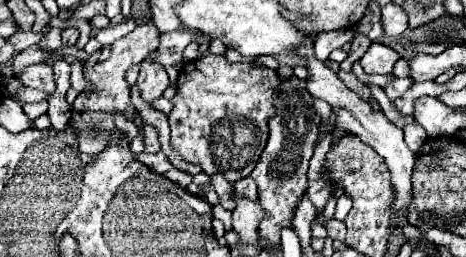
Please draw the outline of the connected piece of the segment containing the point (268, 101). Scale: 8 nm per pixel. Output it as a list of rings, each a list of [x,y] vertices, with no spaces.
[[[205,55],[179,71],[177,95],[169,113],[171,147],[187,163],[197,163],[207,175],[221,173],[227,181],[247,177],[265,147],[267,119],[273,115],[277,71],[257,63],[229,63],[223,55]]]

